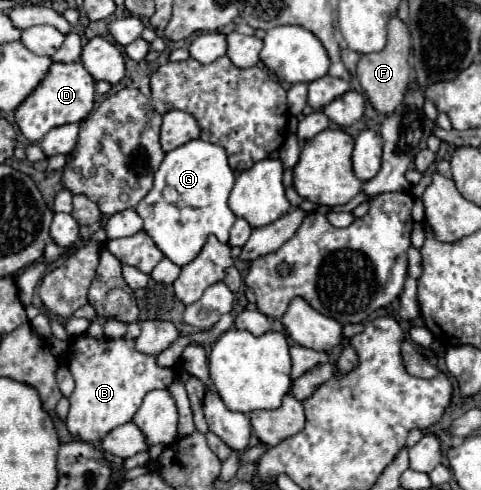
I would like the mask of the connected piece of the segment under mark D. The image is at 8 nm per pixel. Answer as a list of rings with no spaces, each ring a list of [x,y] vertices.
[[[52,63],[40,87],[16,109],[16,125],[28,141],[38,143],[50,129],[66,123],[80,123],[82,119],[86,119],[94,107],[94,93],[96,81],[82,63]]]

